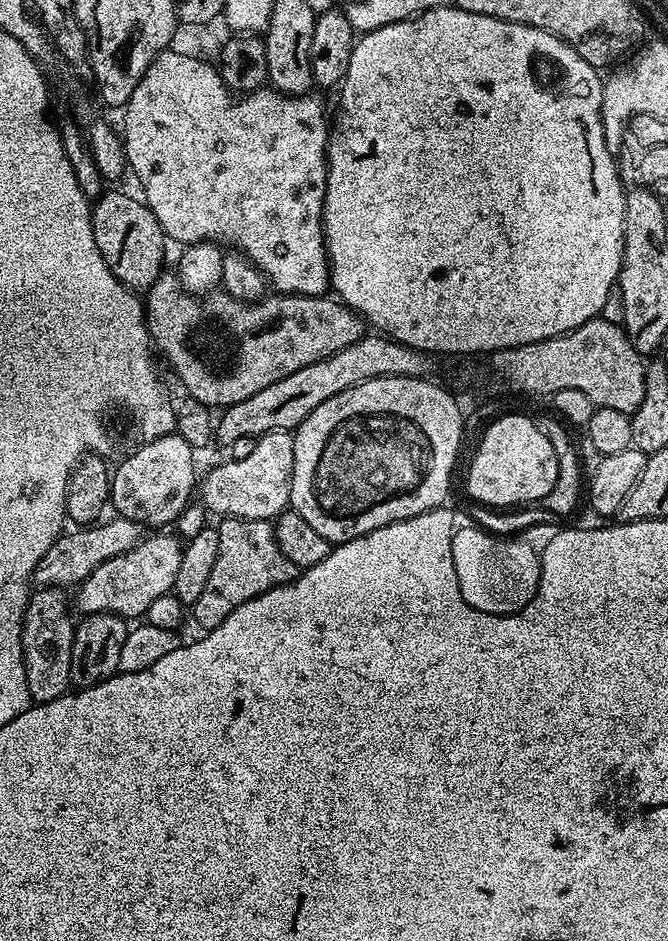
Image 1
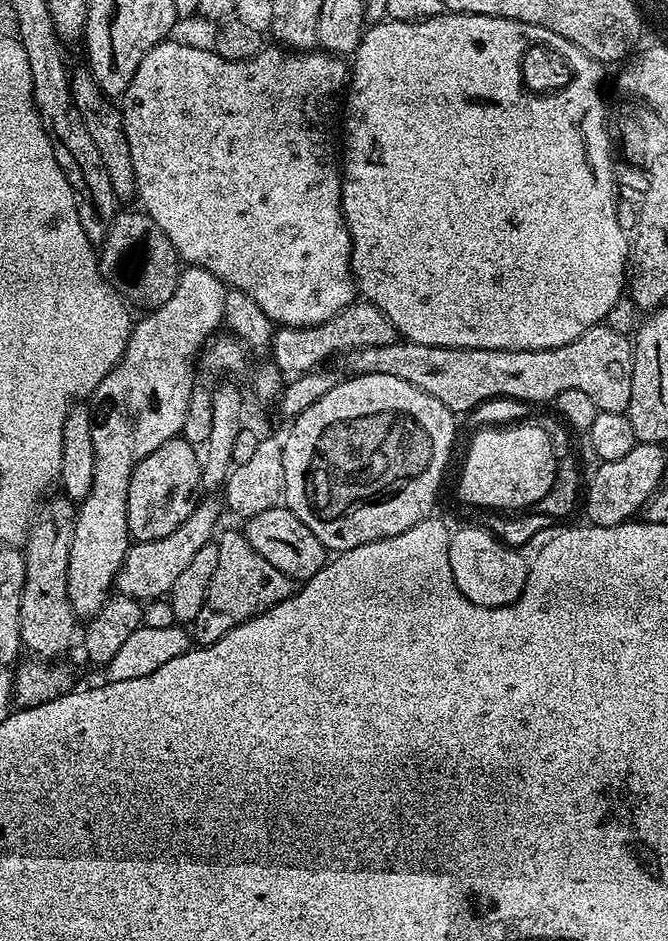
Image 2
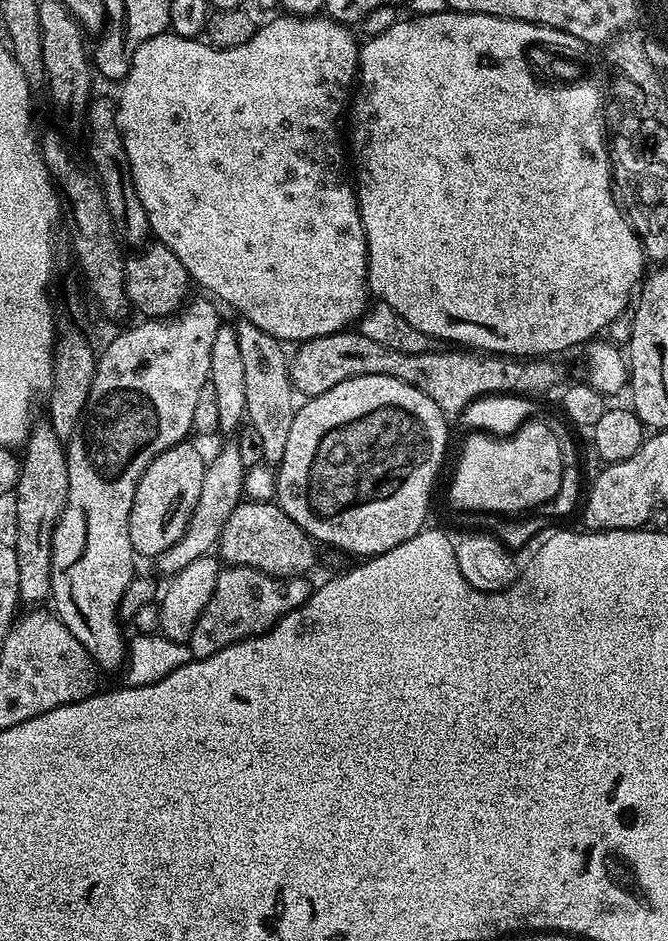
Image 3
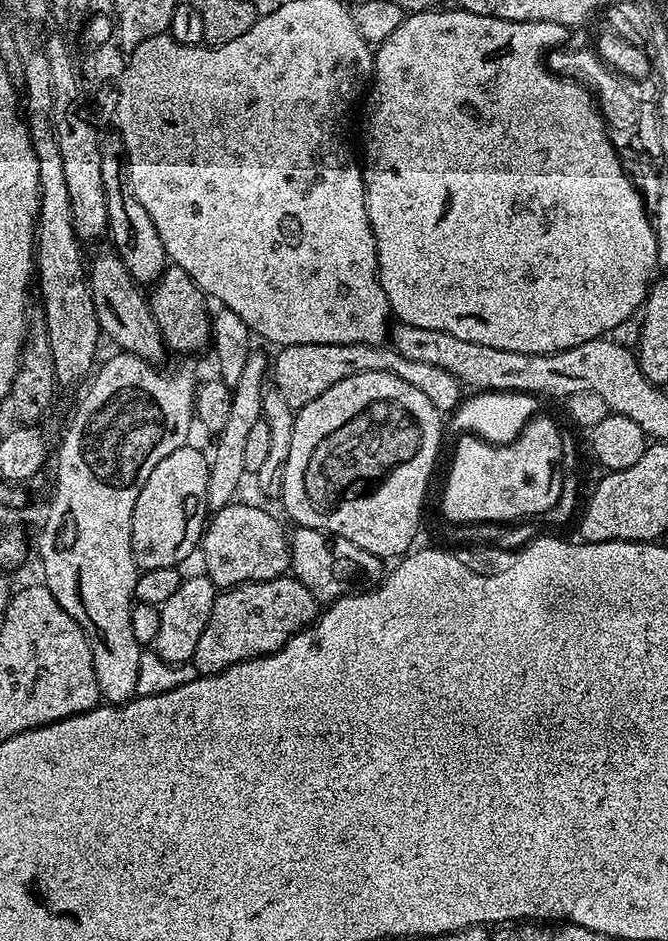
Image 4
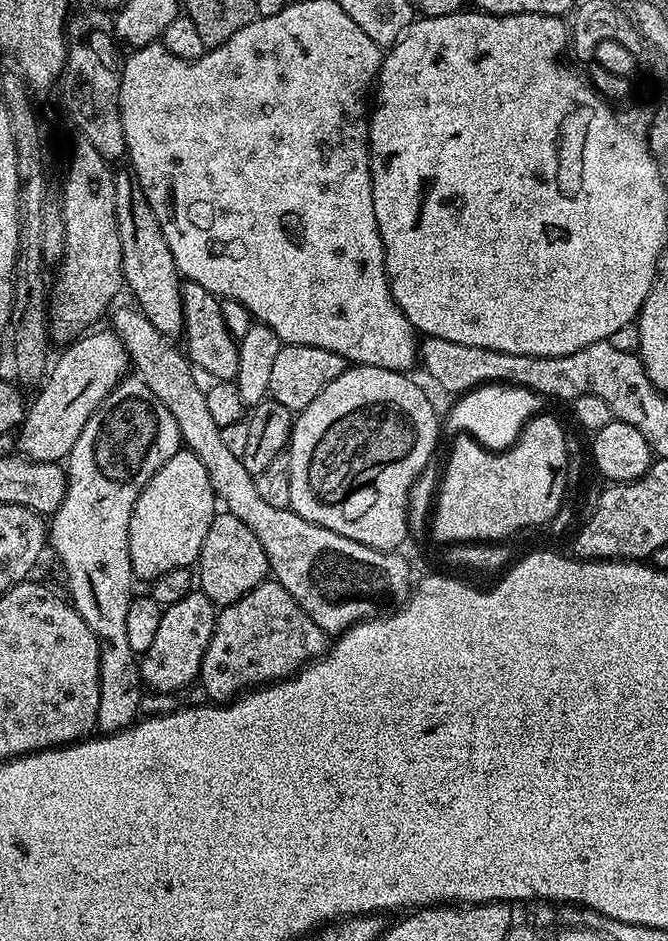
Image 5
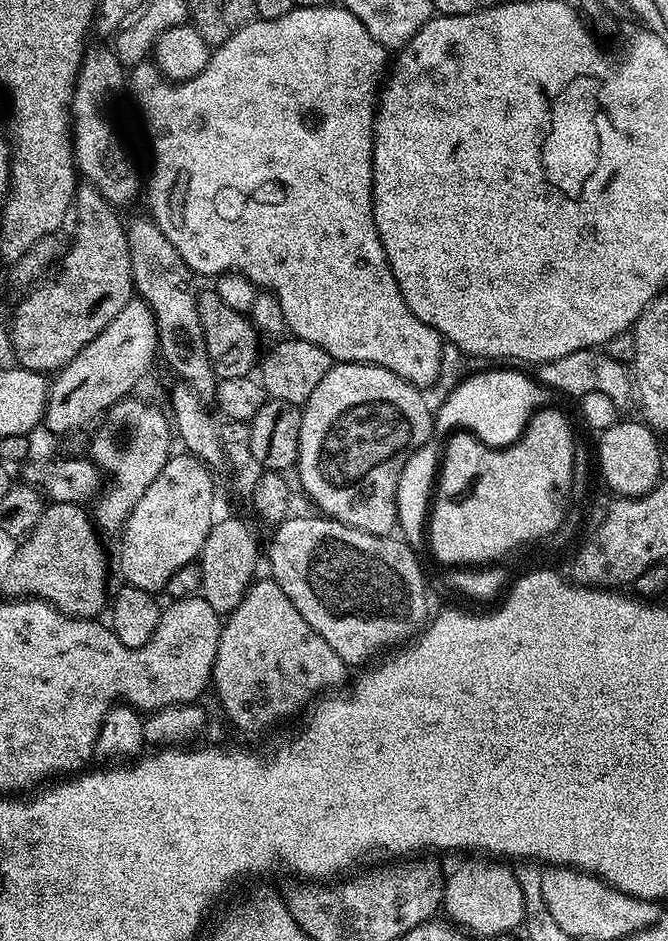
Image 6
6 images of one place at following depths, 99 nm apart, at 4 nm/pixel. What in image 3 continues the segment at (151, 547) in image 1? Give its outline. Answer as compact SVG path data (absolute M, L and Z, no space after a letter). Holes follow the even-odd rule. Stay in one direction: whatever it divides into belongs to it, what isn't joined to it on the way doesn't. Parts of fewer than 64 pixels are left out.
M234 440L228 441L213 459L212 457L209 459L202 474L202 491L198 493L198 506L194 506L194 514L190 514L190 522L182 538L178 538L178 542L174 542L170 550L155 557L156 568L160 572L165 572L165 577L171 578L177 572L186 570L186 566L190 566L194 558L209 555L217 547L226 519L230 518L230 514L243 499L246 472L247 469L242 466L242 456Z

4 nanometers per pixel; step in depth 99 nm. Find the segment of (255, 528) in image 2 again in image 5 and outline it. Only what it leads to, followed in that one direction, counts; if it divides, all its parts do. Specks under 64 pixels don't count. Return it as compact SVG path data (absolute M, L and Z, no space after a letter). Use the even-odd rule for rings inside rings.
M221 511L210 522L200 556L196 563L199 591L217 606L233 604L245 596L254 586L269 579L266 550L250 526L246 526L231 512Z

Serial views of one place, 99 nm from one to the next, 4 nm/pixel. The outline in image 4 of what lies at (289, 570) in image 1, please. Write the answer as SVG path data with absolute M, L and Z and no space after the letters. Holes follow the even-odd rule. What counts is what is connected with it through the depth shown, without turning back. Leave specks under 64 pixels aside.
M285 574L273 580L236 584L232 588L223 589L217 595L214 606L210 610L210 622L206 630L202 630L202 638L198 638L198 646L194 646L194 654L190 662L199 675L213 676L243 660L271 656L283 644L290 642L294 634L315 624L317 619L318 601L310 594L310 590L306 590L306 586L302 586L302 582L298 582L291 574Z

